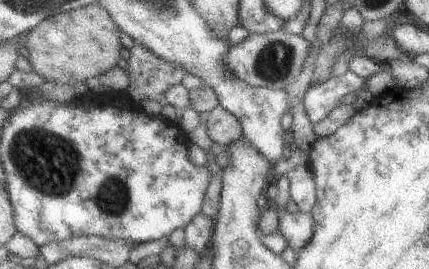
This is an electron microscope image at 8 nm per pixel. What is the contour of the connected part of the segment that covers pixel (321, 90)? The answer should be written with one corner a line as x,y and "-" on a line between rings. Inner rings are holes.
347,70
340,76
332,76
325,82
310,86
304,94
303,104
313,125
324,119
330,111
340,104
342,97
360,89
365,79

